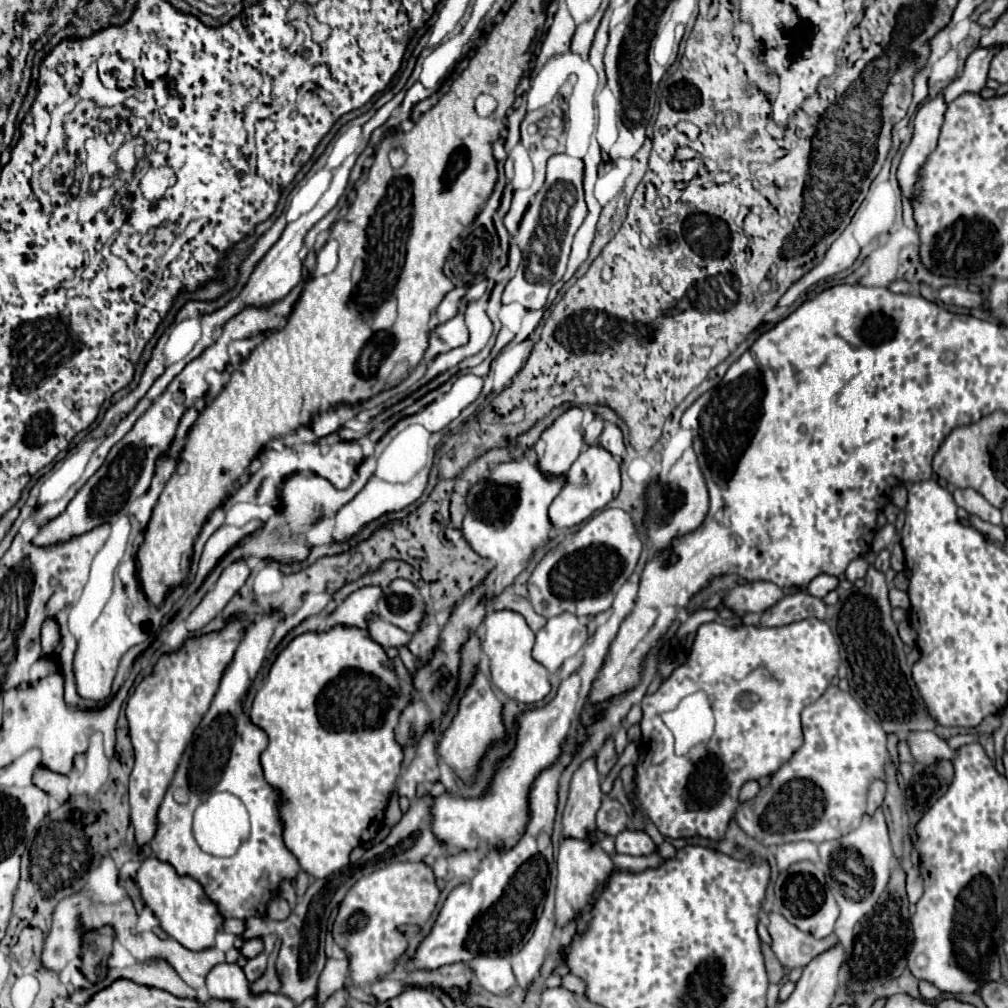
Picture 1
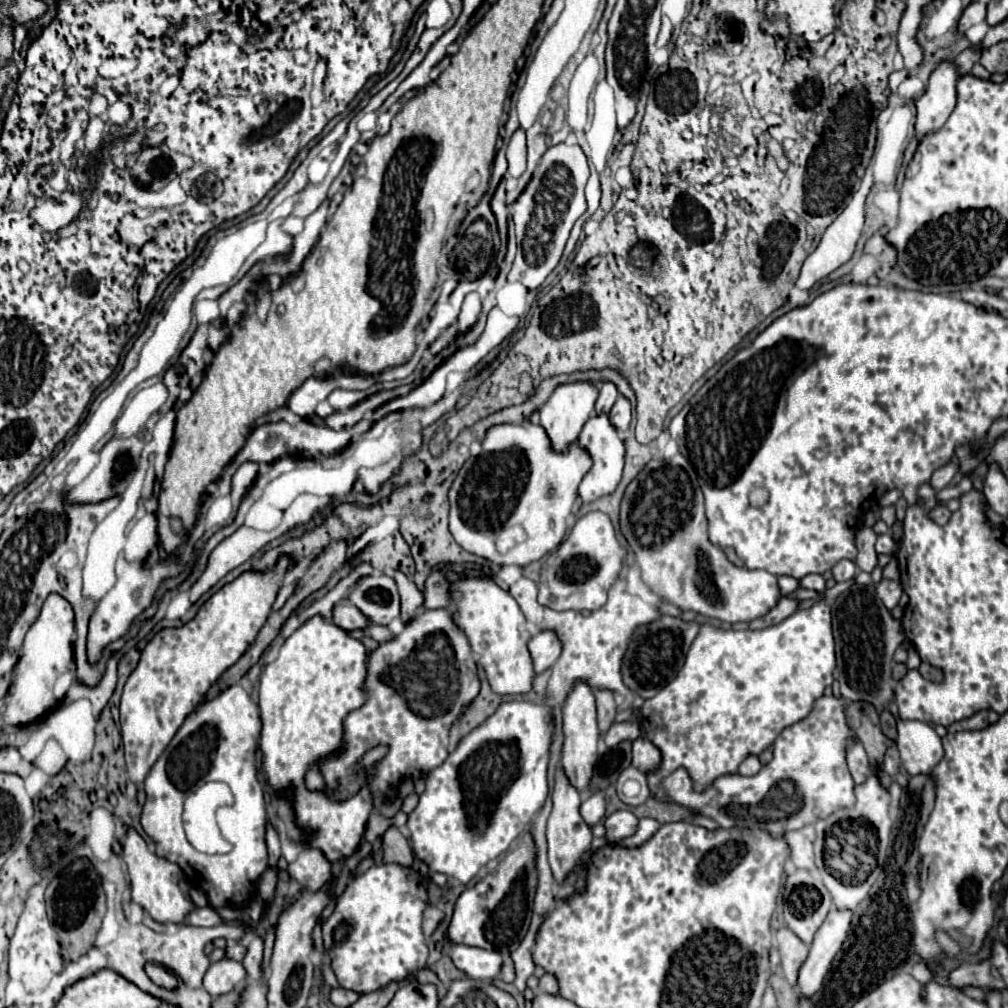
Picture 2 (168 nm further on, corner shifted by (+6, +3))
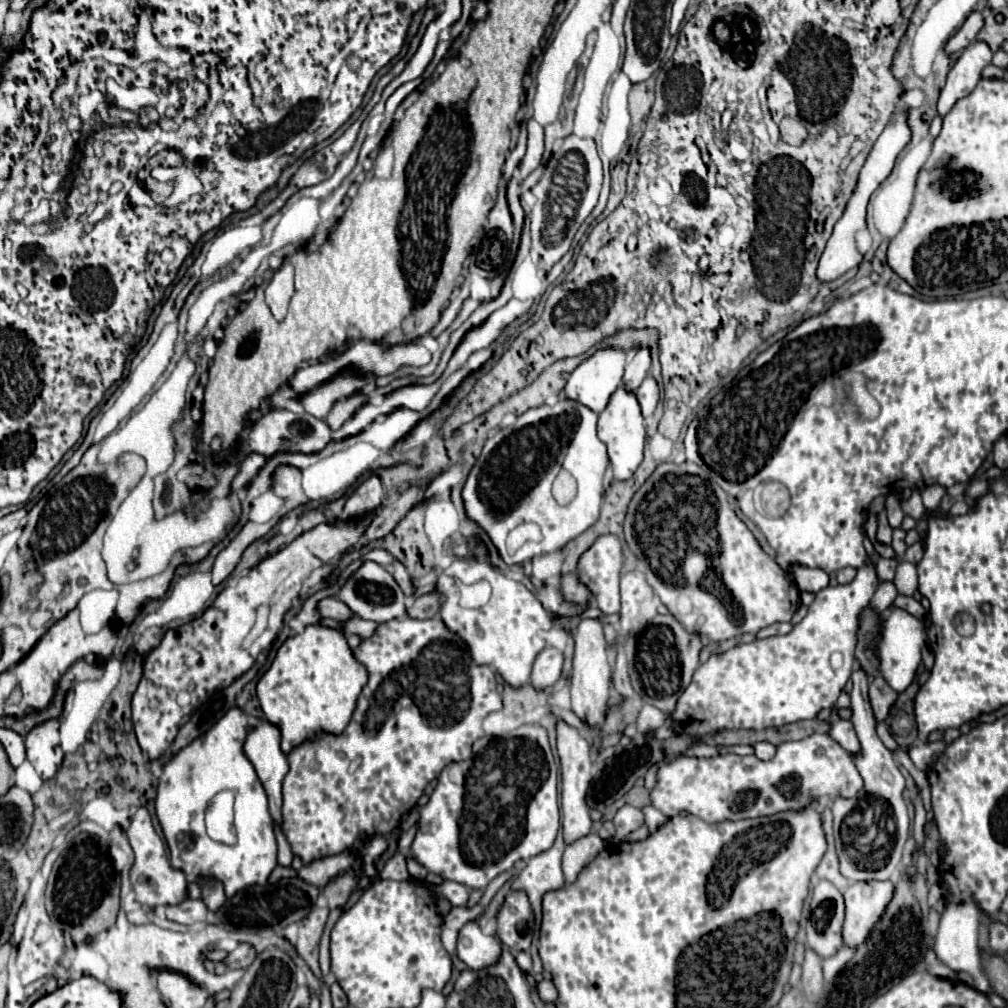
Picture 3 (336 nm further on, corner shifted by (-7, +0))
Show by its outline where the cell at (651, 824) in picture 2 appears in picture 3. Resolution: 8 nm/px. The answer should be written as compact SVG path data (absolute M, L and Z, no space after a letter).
M646 806L646 808L642 808L642 812L644 812L644 816L646 816L646 826L648 826L650 834L656 832L656 830L668 820L668 818L666 818L660 810L656 810L654 806Z

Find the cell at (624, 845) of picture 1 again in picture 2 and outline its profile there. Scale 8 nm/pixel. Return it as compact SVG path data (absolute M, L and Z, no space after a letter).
M627 809L615 811L609 817L605 817L605 829L607 829L605 839L609 843L621 841L637 831L637 823L639 823L639 819L631 811L627 811Z

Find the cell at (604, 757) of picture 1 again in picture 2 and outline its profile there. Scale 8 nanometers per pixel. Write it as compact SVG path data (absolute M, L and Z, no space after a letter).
M597 689L595 691L595 699L597 699L597 719L599 719L599 729L601 733L605 733L611 723L615 721L617 715L617 705L613 699L613 693L609 689Z

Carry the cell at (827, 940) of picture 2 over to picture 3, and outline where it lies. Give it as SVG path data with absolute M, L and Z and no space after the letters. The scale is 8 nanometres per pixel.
M856 882L844 892L846 920L842 926L842 940L848 948L858 948L870 934L872 926L886 910L890 894L894 890L892 882Z

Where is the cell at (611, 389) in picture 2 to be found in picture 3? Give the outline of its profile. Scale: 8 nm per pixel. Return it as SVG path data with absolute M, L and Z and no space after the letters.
M636 350L636 352L632 352L632 356L630 356L628 364L626 364L622 386L628 392L634 392L642 384L642 380L646 378L648 368L650 368L650 352L648 350Z

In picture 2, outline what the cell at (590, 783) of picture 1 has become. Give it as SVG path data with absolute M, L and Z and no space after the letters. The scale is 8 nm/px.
M577 679L563 703L563 747L561 747L561 765L569 777L569 781L579 789L587 791L589 781L593 775L593 767L597 761L597 743L599 743L599 727L597 727L597 711L595 711L595 697L593 689L583 681Z

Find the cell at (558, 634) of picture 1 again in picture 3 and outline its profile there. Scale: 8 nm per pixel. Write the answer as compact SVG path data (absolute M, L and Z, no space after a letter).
M544 648L536 662L534 662L534 668L532 668L532 682L538 686L538 688L546 688L546 686L552 686L558 682L560 678L560 672L562 672L562 664L564 664L564 654L556 648Z

